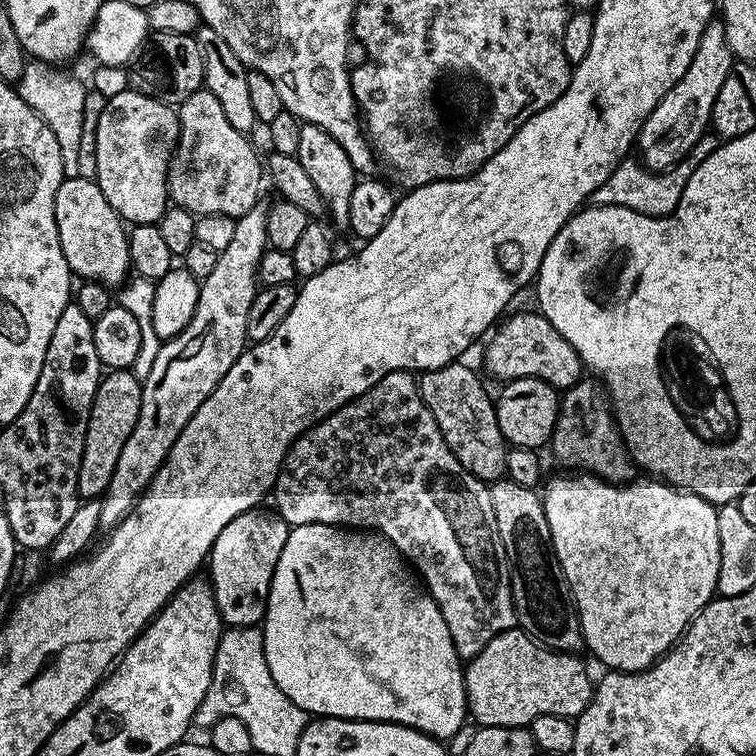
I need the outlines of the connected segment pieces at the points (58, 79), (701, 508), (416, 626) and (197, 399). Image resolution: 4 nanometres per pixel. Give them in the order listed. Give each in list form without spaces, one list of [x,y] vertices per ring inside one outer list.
[[[30,60],[24,65],[24,70],[16,82],[19,96],[31,109],[50,126],[58,139],[59,150],[62,152],[63,172],[66,178],[76,177],[78,170],[78,151],[82,139],[82,124],[84,120],[84,100],[87,85],[78,79],[64,74],[59,67],[44,61]]]
[[[591,474],[560,475],[564,476],[556,476],[548,485],[543,485],[542,503],[546,522],[550,522],[550,538],[556,557],[566,574],[566,582],[576,603],[576,611],[580,613],[580,632],[584,636],[587,651],[592,651],[605,664],[605,669],[617,672],[642,672],[655,664],[684,635],[688,623],[717,595],[716,583],[720,565],[717,505],[698,498],[698,494],[685,492],[683,488],[673,488],[660,478],[636,478],[627,484],[611,484],[609,480],[601,480],[600,477]]]
[[[307,524],[289,531],[286,546],[282,546],[282,554],[278,557],[278,566],[274,566],[274,578],[270,582],[268,609],[262,621],[264,629],[264,653],[266,666],[270,666],[270,675],[278,682],[278,690],[294,702],[302,711],[312,718],[333,716],[343,720],[383,720],[385,724],[404,724],[407,728],[417,728],[441,742],[451,741],[458,730],[465,727],[469,719],[468,699],[464,685],[464,669],[460,655],[456,652],[454,638],[450,638],[450,630],[446,626],[446,618],[442,618],[442,610],[434,602],[427,588],[418,579],[404,555],[397,550],[385,536],[378,532],[342,528],[335,524]]]
[[[257,202],[244,216],[236,220],[234,238],[226,246],[226,250],[220,252],[214,270],[205,280],[200,281],[200,294],[198,306],[194,312],[194,318],[172,340],[161,343],[154,366],[150,374],[143,380],[142,406],[138,410],[138,422],[126,438],[126,446],[122,446],[122,454],[118,457],[118,466],[114,466],[114,478],[110,478],[110,486],[106,486],[100,501],[100,528],[111,530],[120,525],[132,512],[132,507],[137,500],[148,491],[150,482],[158,474],[158,470],[164,464],[164,459],[170,454],[174,442],[178,442],[178,434],[194,418],[198,406],[206,402],[206,398],[222,382],[226,370],[238,362],[238,358],[244,353],[249,343],[246,330],[246,318],[250,318],[250,306],[254,306],[254,298],[258,291],[258,277],[260,274],[260,260],[268,248],[268,235],[266,234],[266,222],[268,221],[269,205]]]

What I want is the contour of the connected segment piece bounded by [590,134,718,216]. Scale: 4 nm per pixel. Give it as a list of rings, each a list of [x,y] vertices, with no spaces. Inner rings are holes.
[[[704,135],[694,146],[694,150],[690,150],[690,154],[686,158],[682,158],[672,168],[666,168],[662,172],[652,171],[639,159],[625,158],[612,171],[610,178],[606,178],[606,182],[602,182],[602,186],[598,186],[598,190],[594,190],[594,194],[590,197],[591,203],[598,208],[622,206],[647,216],[669,216],[678,206],[678,202],[682,198],[682,190],[686,190],[686,182],[690,182],[690,174],[694,174],[694,170],[702,161],[710,158],[717,143],[715,135]]]

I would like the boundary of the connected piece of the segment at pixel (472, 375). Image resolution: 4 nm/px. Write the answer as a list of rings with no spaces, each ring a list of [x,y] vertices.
[[[464,362],[447,364],[433,372],[423,373],[418,383],[420,396],[430,414],[434,414],[434,422],[438,422],[438,430],[454,458],[458,458],[458,462],[462,462],[462,466],[480,480],[491,482],[501,479],[505,475],[509,449],[498,426],[493,397],[488,397],[475,370],[467,368]]]

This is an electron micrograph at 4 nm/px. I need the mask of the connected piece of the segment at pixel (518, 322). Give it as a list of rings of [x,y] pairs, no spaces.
[[[536,310],[510,316],[491,333],[492,341],[484,352],[484,368],[490,375],[497,376],[500,382],[538,378],[557,390],[566,390],[582,379],[586,369],[578,350],[574,350],[574,346],[570,346],[570,342],[566,342],[566,338],[562,338],[558,330],[554,330],[547,318]]]

